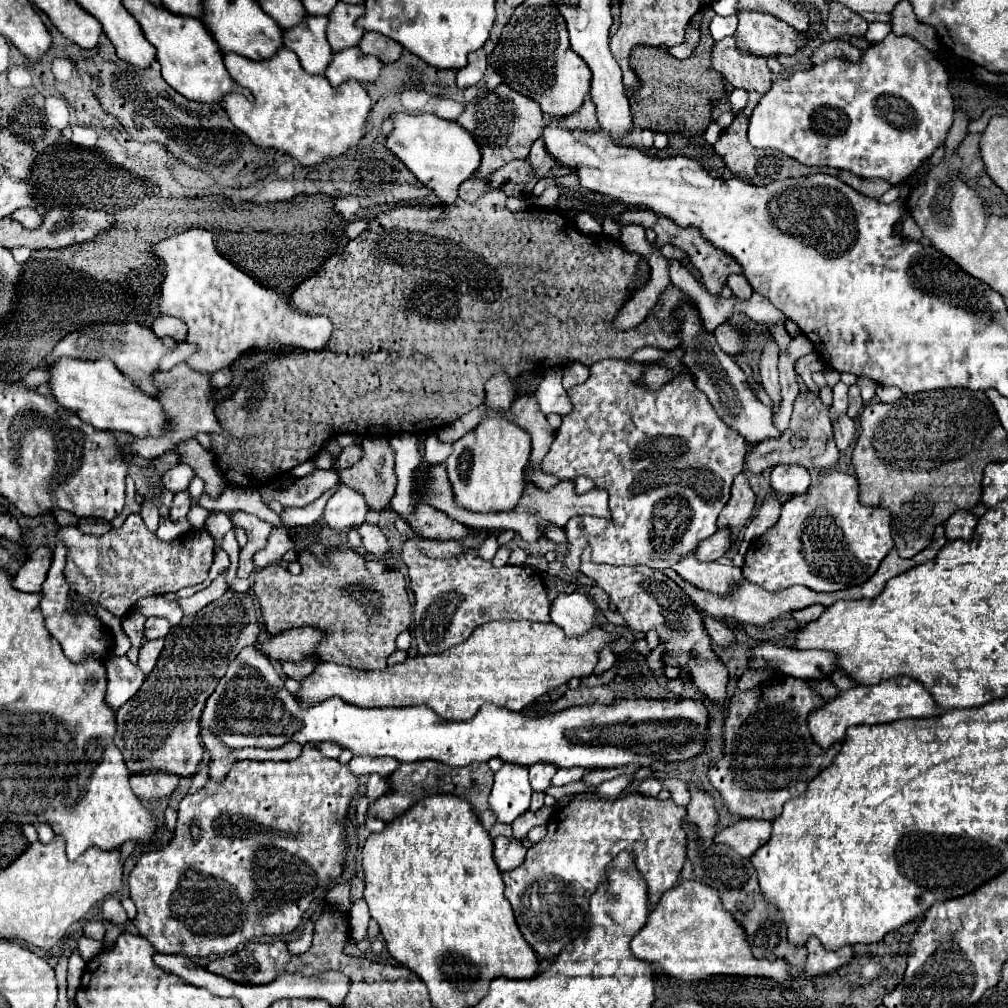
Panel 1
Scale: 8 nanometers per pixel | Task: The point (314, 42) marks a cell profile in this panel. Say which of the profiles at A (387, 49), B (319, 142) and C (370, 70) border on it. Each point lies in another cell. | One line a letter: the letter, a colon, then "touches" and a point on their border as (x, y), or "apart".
A: apart
B: touches (300, 63)
C: touches (328, 63)

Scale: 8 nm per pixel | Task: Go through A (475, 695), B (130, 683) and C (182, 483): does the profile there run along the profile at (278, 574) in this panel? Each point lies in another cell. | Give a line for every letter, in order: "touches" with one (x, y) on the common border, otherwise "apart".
A: touches (352, 667)
B: apart
C: apart

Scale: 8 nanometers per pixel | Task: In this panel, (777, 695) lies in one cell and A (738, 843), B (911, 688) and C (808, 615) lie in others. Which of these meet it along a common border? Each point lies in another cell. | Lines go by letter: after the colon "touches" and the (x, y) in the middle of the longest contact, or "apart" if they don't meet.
A: touches (757, 819)
B: touches (809, 730)
C: apart

